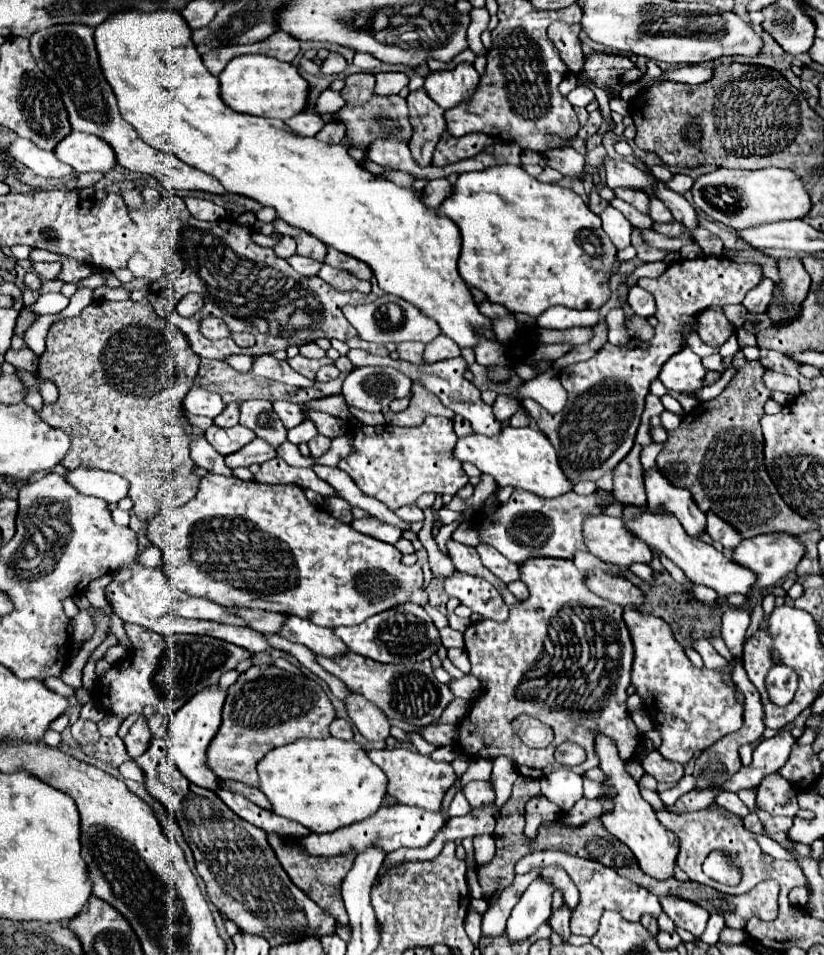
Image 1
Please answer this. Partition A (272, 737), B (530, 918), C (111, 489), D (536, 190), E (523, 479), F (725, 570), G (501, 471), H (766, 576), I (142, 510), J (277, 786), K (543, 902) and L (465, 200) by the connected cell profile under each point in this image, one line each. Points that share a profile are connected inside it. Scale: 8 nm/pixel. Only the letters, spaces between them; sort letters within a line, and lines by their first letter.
A
B K
C
D L
E G
F
H
I
J

